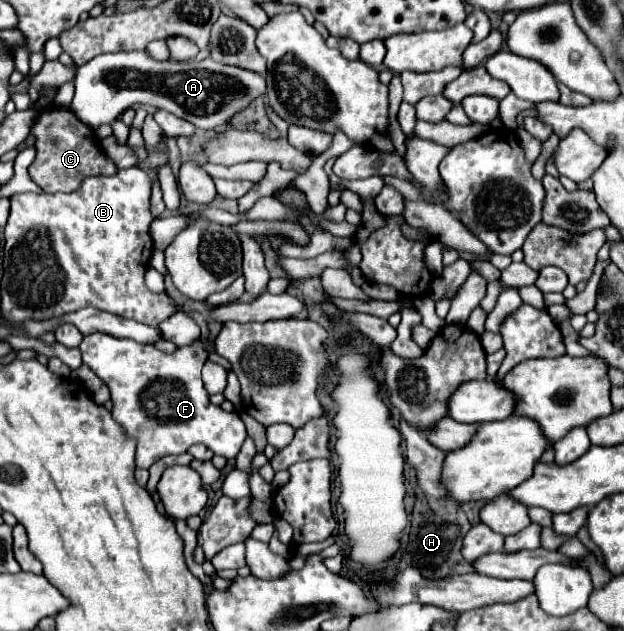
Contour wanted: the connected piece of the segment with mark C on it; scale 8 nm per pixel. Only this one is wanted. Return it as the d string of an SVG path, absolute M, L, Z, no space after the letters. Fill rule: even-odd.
M57 107L41 109L41 119L33 125L33 135L37 135L37 155L29 167L29 177L45 193L69 193L75 191L89 175L113 175L117 171L113 161L99 147L95 147L95 133L81 127L81 123L73 119L71 111L57 111Z

